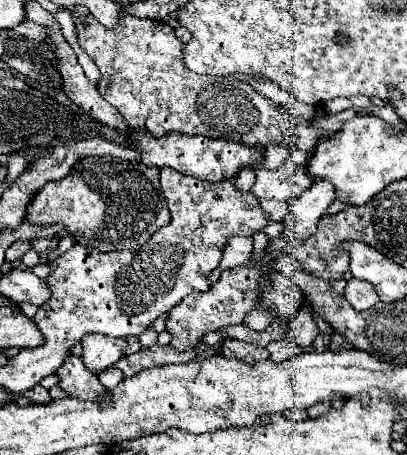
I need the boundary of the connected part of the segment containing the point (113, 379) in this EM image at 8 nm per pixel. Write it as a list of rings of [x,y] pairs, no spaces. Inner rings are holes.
[[[104,369],[104,371],[98,373],[98,379],[106,389],[112,389],[114,385],[118,385],[124,379],[124,375],[118,369]]]

